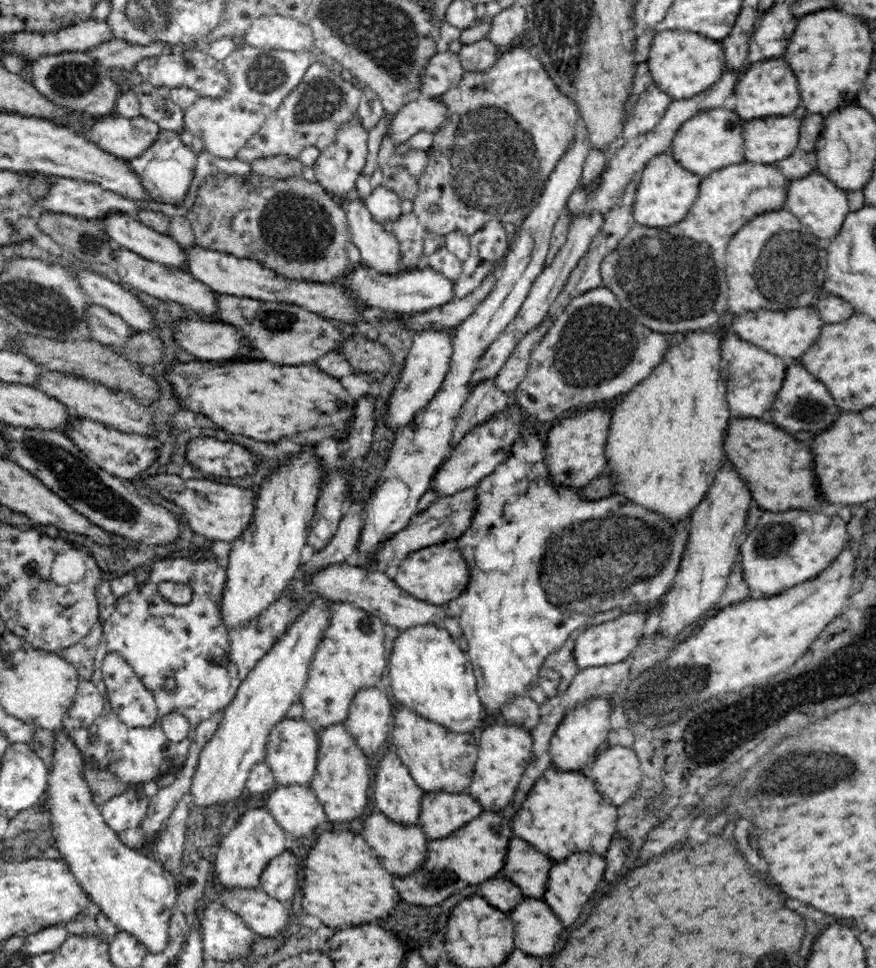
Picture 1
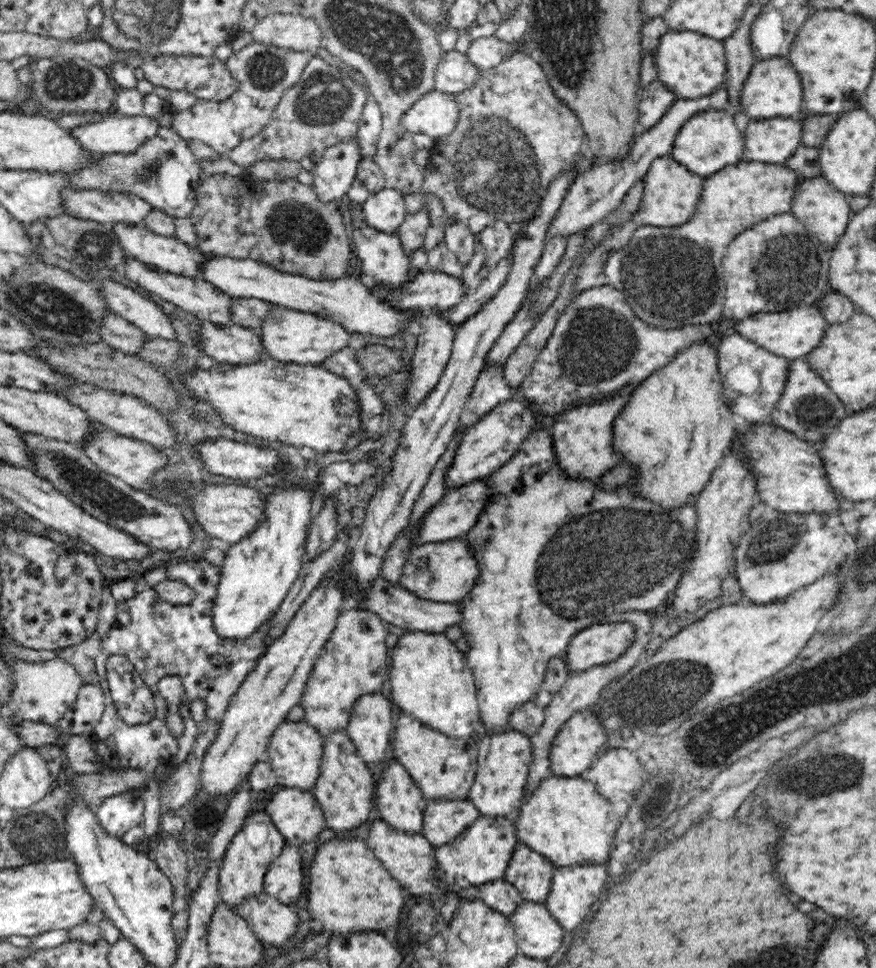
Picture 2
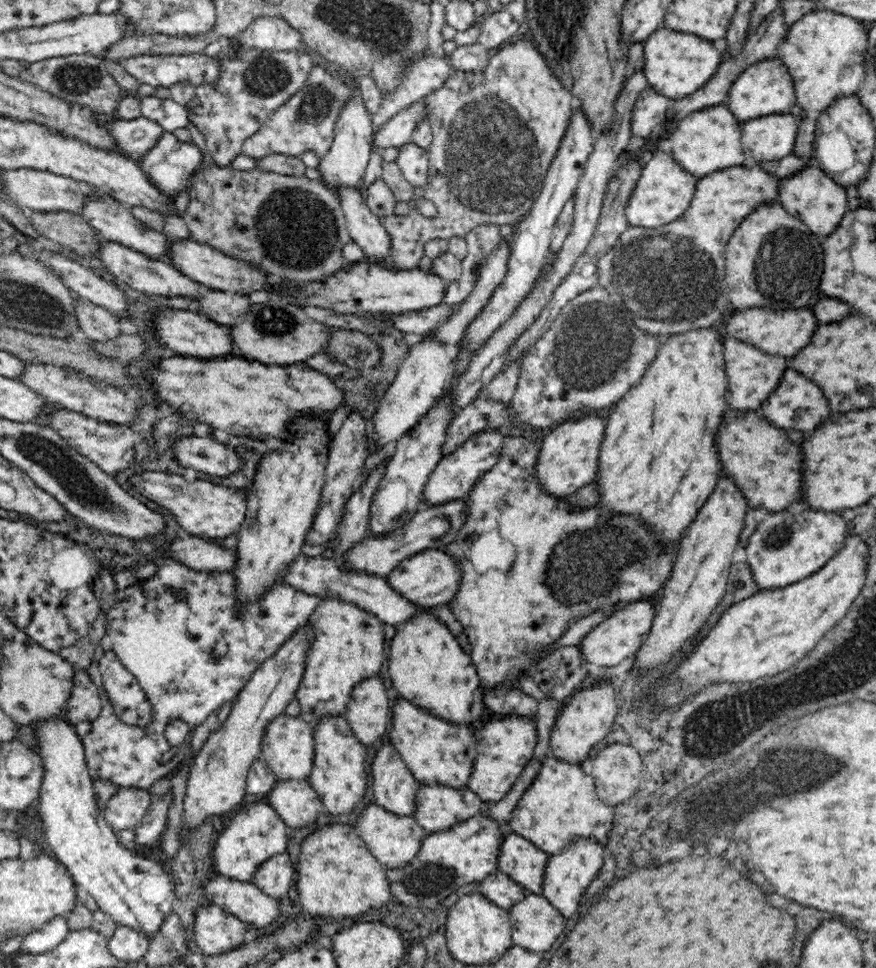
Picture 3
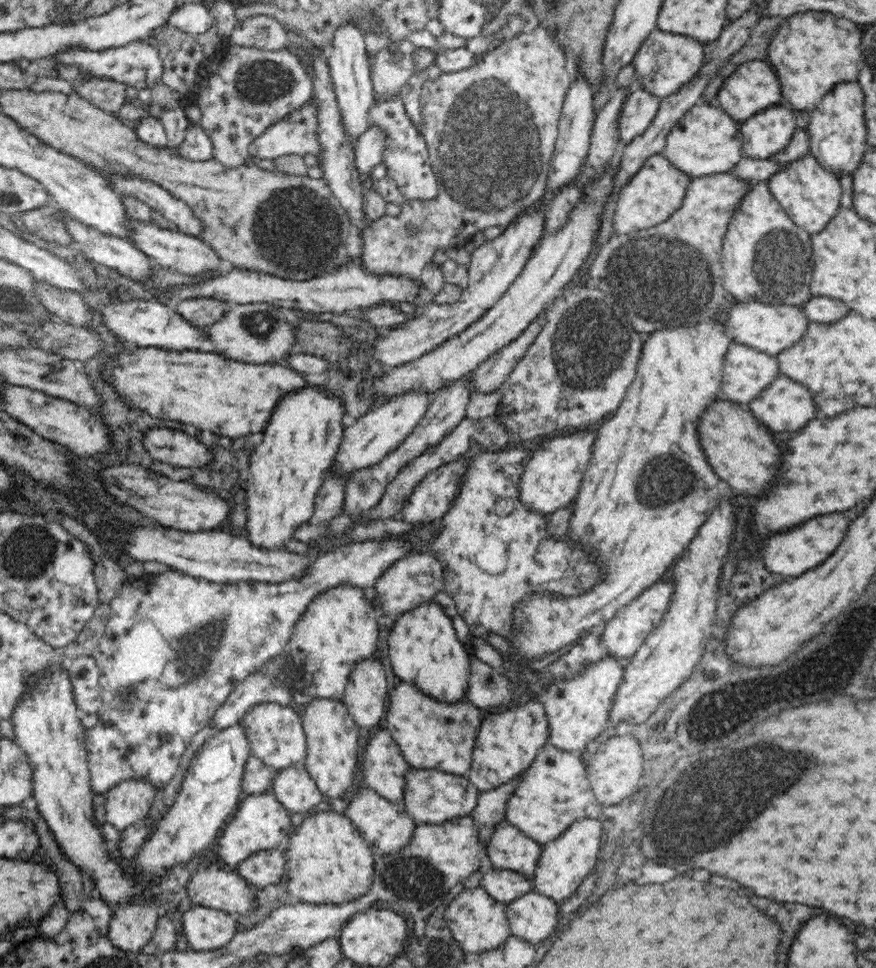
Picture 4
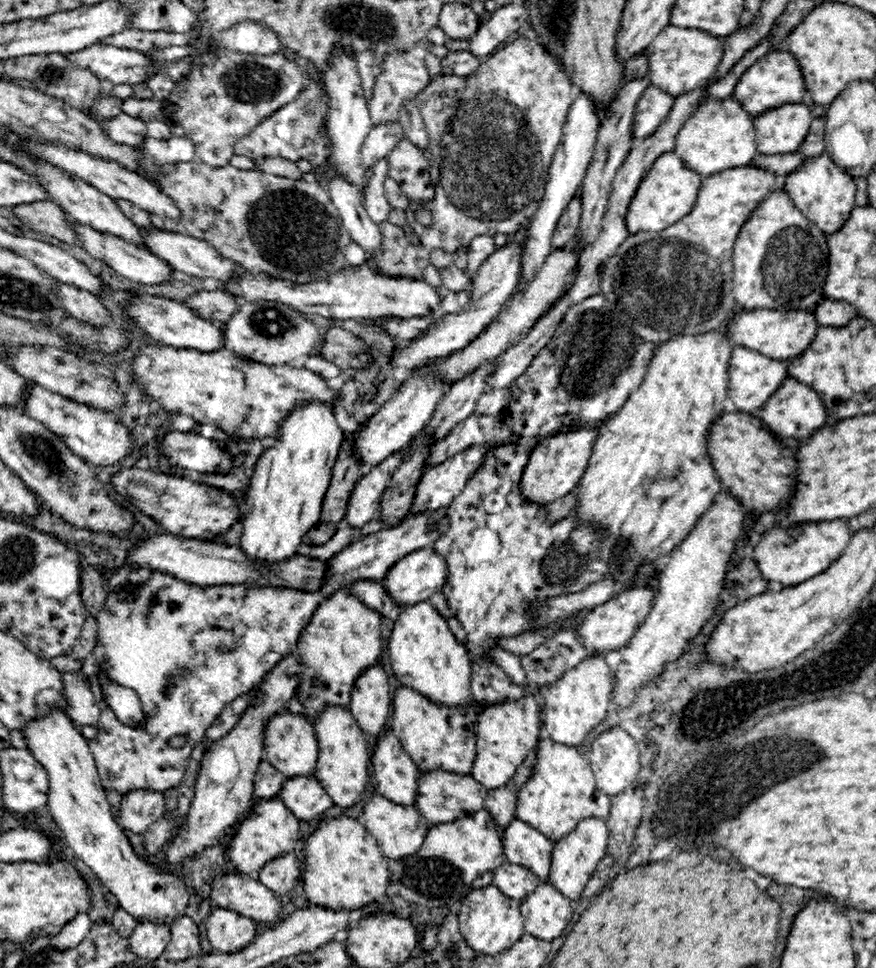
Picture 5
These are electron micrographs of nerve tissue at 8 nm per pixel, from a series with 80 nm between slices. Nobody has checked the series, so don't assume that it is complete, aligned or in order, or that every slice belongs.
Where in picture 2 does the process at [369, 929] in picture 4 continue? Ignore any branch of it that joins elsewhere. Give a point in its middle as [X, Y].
[361, 963]

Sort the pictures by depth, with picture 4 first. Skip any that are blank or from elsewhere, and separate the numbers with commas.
4, 5, 3, 1, 2

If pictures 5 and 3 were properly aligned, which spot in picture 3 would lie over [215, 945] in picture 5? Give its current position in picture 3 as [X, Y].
[199, 943]

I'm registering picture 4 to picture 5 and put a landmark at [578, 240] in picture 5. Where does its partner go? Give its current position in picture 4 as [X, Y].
[574, 233]

